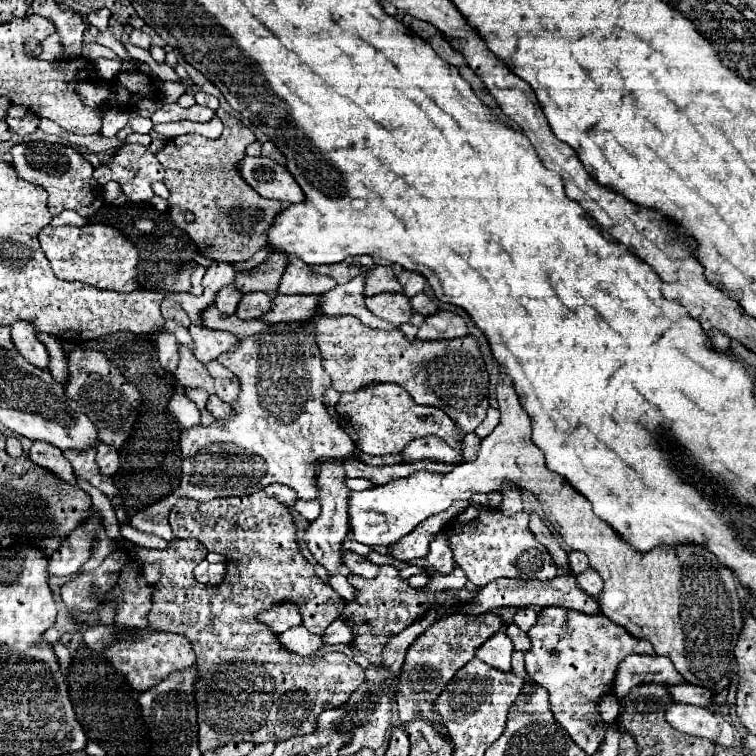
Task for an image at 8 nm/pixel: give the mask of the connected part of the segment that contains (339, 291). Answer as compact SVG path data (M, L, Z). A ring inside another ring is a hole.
M370 271L368 273L362 273L358 277L354 277L352 281L348 281L346 285L338 285L334 287L332 291L324 293L322 295L322 303L320 303L320 313L324 315L354 315L358 317L364 325L372 327L372 329L384 329L384 331L392 331L396 329L396 325L392 323L386 323L378 317L374 317L366 305L364 305L364 283L366 283L366 277L370 277Z

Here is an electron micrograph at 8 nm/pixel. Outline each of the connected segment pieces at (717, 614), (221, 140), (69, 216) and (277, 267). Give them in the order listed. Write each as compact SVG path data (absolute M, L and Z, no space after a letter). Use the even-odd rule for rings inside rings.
M502 379L496 387L498 397L498 409L502 413L498 427L482 439L478 457L474 461L466 461L456 465L450 473L434 473L434 471L416 471L408 477L388 481L386 485L374 485L364 491L350 491L348 497L348 525L350 525L350 537L366 543L366 545L390 545L400 541L404 535L408 535L418 523L428 519L430 515L436 515L444 509L448 509L452 503L464 503L472 493L502 493L506 483L530 491L540 501L548 521L552 527L562 535L566 545L570 549L582 551L590 559L590 567L596 569L604 579L604 589L598 595L600 611L612 619L614 623L622 625L632 637L646 639L654 645L656 655L668 657L678 673L688 681L696 685L706 685L712 691L720 691L726 685L730 685L730 677L734 677L736 661L734 661L734 647L738 643L738 635L742 629L742 613L740 613L740 599L736 593L736 575L732 569L724 567L714 553L710 553L702 545L658 545L658 549L652 549L650 553L638 553L630 549L630 543L624 541L624 537L618 537L606 521L600 521L600 517L594 515L588 501L578 493L564 477L550 471L544 461L544 453L532 443L532 425L530 417L524 413L518 395L514 393L514 385L510 385L506 379Z
M224 109L216 115L224 123L224 133L218 139L202 135L180 135L170 139L158 153L164 165L164 185L170 189L170 217L196 243L198 251L214 261L248 261L266 245L266 229L280 213L280 203L260 197L238 173L236 165L244 157L244 149L256 141L256 135L240 119ZM186 213L194 213L194 221L186 221Z
M62 211L60 215L56 215L50 221L50 225L78 225L78 227L84 223L86 223L86 219L82 215L76 215L74 211Z
M272 253L264 263L260 263L256 269L246 271L246 273L238 273L234 279L234 285L238 285L240 291L244 293L252 293L252 291L262 291L270 297L274 297L278 283L286 271L288 259L284 255Z

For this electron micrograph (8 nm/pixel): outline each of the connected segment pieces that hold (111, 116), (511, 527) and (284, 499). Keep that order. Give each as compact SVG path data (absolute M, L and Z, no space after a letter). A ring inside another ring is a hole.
M106 109L106 113L102 115L102 135L104 137L114 137L122 127L126 127L130 119L128 111L120 111L120 109Z
M468 507L460 513L450 527L446 527L448 543L454 553L454 561L462 567L468 581L476 587L488 585L500 577L516 579L554 579L558 567L554 565L546 547L534 539L528 527L528 513L516 513L514 517L504 517L498 509L490 507Z
M268 485L264 491L270 497L278 499L282 505L290 505L290 503L294 503L298 499L298 495L294 493L294 489L290 489L288 485Z

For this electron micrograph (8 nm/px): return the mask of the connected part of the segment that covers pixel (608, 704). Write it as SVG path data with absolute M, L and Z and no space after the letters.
M612 695L612 697L608 697L606 701L600 703L600 711L606 713L606 723L612 723L618 717L618 713L620 713L620 703Z

